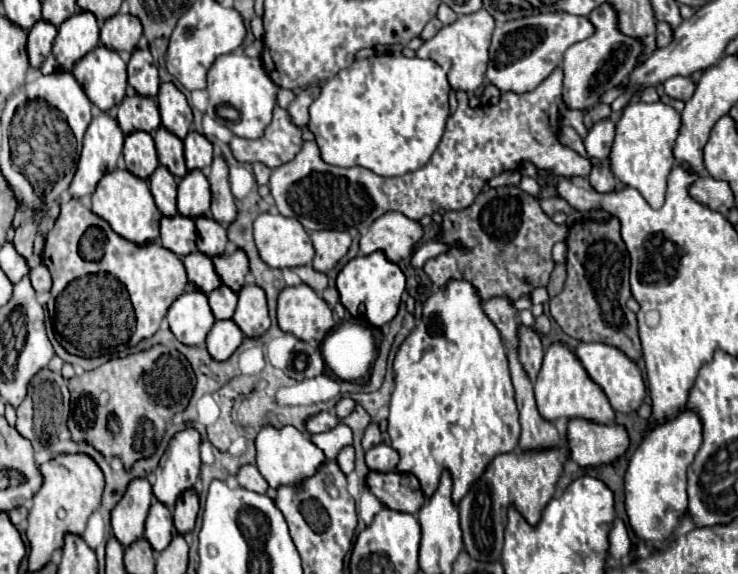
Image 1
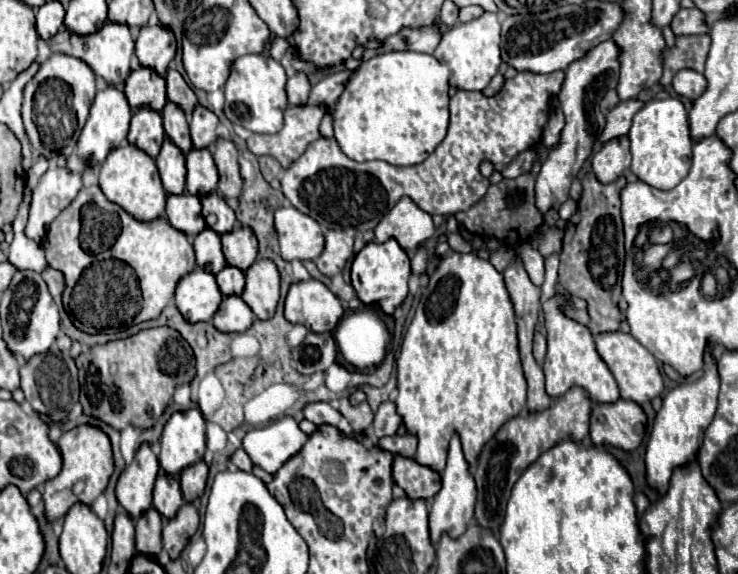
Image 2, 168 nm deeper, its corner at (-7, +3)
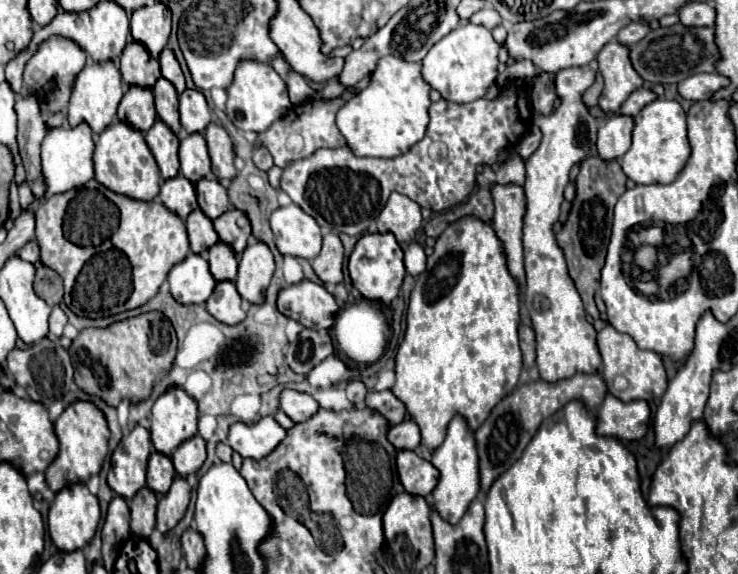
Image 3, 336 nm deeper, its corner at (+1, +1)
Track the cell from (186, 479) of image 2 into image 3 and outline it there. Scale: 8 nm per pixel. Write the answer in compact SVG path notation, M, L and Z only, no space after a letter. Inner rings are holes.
M200 434L180 444L180 448L176 448L176 452L172 454L174 468L180 476L188 476L190 472L196 472L204 460L206 460L206 442Z

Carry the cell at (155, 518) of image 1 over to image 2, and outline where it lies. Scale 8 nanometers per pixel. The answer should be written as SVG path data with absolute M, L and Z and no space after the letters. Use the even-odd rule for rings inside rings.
M160 470L154 486L154 508L160 512L164 520L168 520L168 518L176 518L180 506L184 504L186 500L182 496L178 478L172 478L170 474L164 474L164 470Z

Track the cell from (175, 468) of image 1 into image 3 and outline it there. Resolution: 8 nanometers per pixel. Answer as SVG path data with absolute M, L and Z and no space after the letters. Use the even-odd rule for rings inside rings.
M166 388L152 406L152 444L162 454L172 454L184 440L192 438L198 428L198 404L182 388Z

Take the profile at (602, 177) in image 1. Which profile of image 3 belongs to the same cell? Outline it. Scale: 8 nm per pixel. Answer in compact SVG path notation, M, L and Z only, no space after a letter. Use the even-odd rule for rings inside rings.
M614 114L598 128L598 154L604 160L622 158L630 148L634 118Z

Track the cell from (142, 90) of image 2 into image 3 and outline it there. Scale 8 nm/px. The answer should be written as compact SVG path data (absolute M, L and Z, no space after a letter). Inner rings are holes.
M128 42L120 56L120 72L126 84L138 84L152 88L160 78L160 62L148 56L144 44Z

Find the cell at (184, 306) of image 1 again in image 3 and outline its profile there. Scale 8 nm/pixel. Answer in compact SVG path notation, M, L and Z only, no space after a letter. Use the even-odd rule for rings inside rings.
M194 252L170 268L168 282L172 296L182 304L206 302L216 286L216 280L208 270L208 260Z

